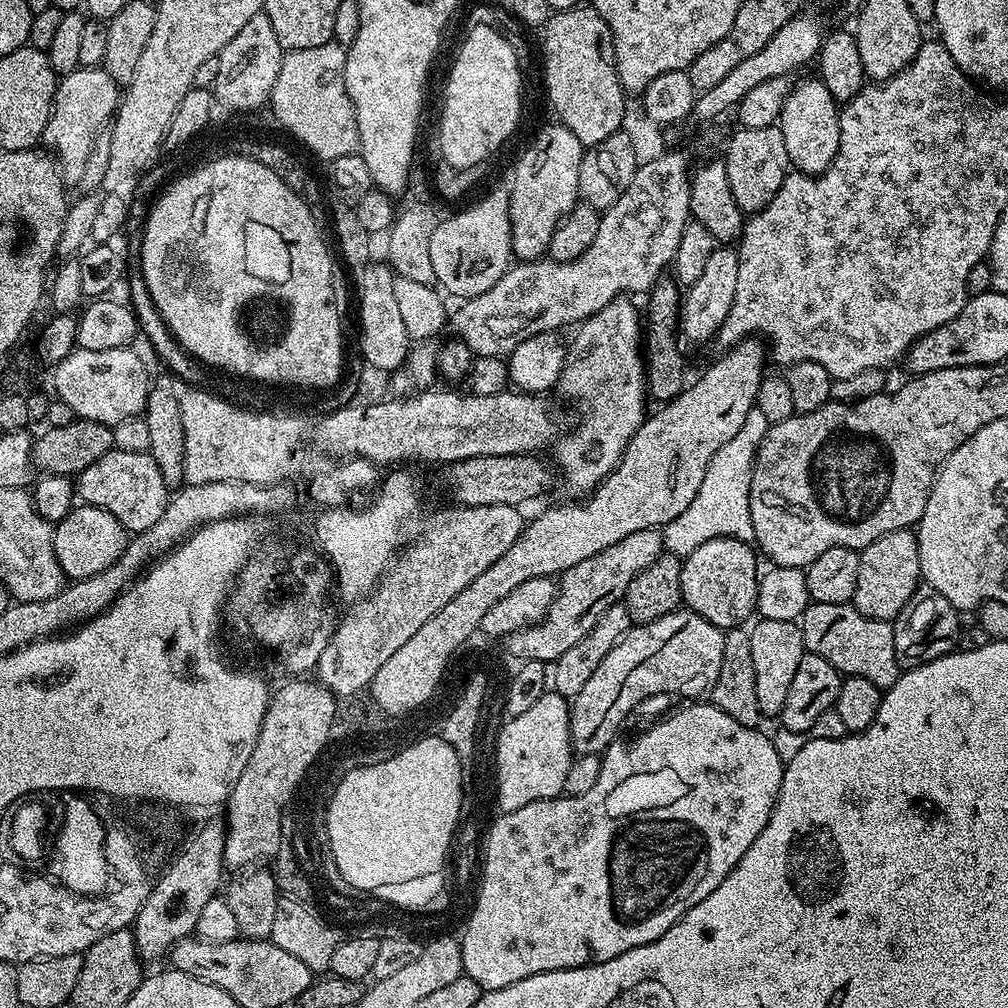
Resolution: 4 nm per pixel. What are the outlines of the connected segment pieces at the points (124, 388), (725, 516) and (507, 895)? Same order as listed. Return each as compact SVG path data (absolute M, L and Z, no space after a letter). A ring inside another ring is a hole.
M77 347L54 365L56 396L82 420L116 425L127 416L139 416L148 401L150 379L144 364L131 347L118 350L86 350Z
M756 407L746 414L746 422L742 422L738 434L710 458L710 466L706 470L706 478L702 478L702 486L698 486L698 494L694 494L694 502L678 518L665 524L664 546L669 553L683 558L689 556L702 542L710 542L710 538L738 538L751 541L754 537L754 526L750 518L750 486L752 485L752 467L756 464L756 454L760 451L760 443L766 438L769 430L766 414Z
M700 702L689 703L692 704L689 708L658 721L653 728L646 729L637 740L629 744L609 744L602 753L598 782L594 782L586 794L561 794L552 800L535 800L513 812L500 812L487 825L482 840L482 854L486 858L483 889L475 891L475 904L467 913L468 925L464 928L464 936L459 937L464 975L474 978L481 990L493 992L534 974L601 964L610 958L618 958L618 954L626 954L626 950L634 950L662 938L670 926L684 917L686 909L702 902L706 894L718 887L722 878L734 870L742 854L750 850L754 838L762 834L766 822L770 822L774 802L780 793L785 760L778 758L778 750L774 750L771 735L763 736L760 728L747 728L742 726L742 722L734 722L730 714L711 702L696 703Z

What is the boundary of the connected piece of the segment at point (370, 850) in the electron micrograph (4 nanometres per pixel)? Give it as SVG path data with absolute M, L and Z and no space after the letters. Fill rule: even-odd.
M422 738L422 743L412 746L408 744L401 752L396 752L393 756L385 755L377 764L370 768L358 770L352 776L342 778L339 783L340 792L336 791L332 802L332 849L336 855L336 860L340 860L340 870L344 871L344 876L352 880L352 884L384 884L384 880L400 880L403 876L420 876L420 872L428 872L428 868L436 868L440 856L444 855L444 832L451 831L452 828L452 792L458 792L458 778L460 771L458 768L462 761L454 750L442 738Z

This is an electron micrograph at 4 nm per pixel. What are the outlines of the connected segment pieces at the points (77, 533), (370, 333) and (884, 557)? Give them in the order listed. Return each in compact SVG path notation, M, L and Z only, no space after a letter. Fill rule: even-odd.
M85 503L73 507L72 511L66 514L66 518L54 525L52 537L58 566L62 566L69 581L85 580L109 568L124 553L124 547L130 539L122 522L118 522L114 514L110 514L104 508Z
M385 263L368 264L358 275L358 324L360 326L360 350L368 366L395 371L407 360L410 341L403 325L402 314L395 302L393 282L396 276Z
M912 528L890 530L890 534L882 534L882 538L874 538L870 546L859 549L858 586L854 586L854 594L850 601L866 618L875 620L895 620L906 605L912 603L921 587L920 559L918 558L918 542Z

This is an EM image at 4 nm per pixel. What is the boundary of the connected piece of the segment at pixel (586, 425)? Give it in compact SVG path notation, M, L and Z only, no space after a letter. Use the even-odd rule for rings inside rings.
M627 295L619 296L579 325L580 333L572 348L570 344L567 349L564 369L560 371L558 392L566 399L580 403L580 421L573 432L565 431L555 441L555 467L558 472L560 467L565 486L572 492L580 492L576 494L591 494L616 469L630 438L634 438L638 426L642 426L646 419L646 356L642 351L642 312L628 300L631 299Z

